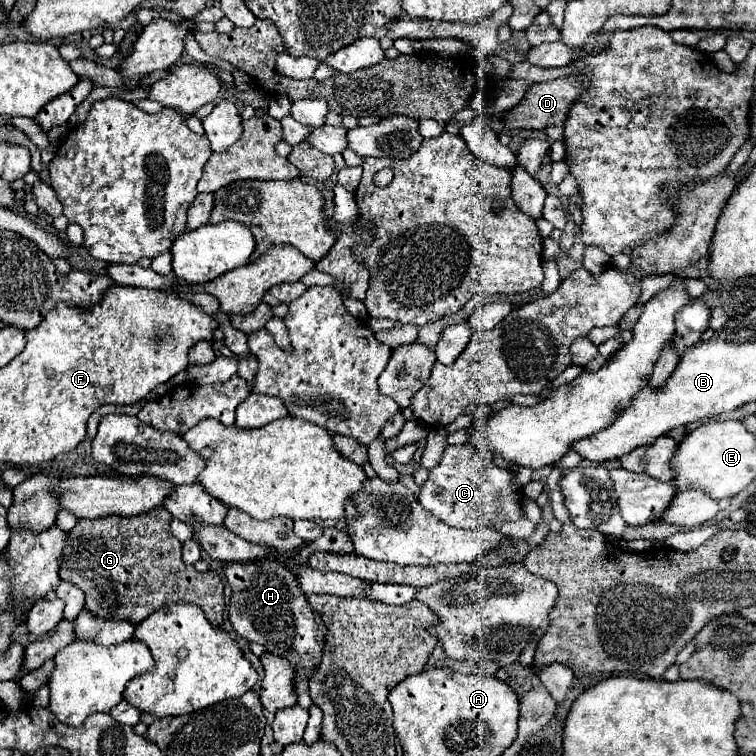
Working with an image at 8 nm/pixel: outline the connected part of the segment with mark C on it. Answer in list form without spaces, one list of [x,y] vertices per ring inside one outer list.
[[[468,443],[454,445],[448,447],[442,453],[440,463],[430,469],[418,501],[438,521],[458,529],[478,529],[482,525],[498,523],[498,519],[516,521],[522,517],[522,491],[512,485],[512,479],[508,479],[508,475],[512,475],[512,471],[496,467],[492,453],[474,453]]]

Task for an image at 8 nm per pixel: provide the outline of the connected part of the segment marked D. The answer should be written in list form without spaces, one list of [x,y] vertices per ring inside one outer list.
[[[562,77],[562,79],[530,85],[526,95],[522,97],[522,101],[504,115],[504,125],[508,129],[538,129],[548,139],[562,141],[562,135],[564,135],[562,133],[564,131],[564,117],[568,115],[568,107],[576,101],[576,97],[580,95],[578,91],[582,87],[586,87],[584,81],[574,81],[570,77]]]

